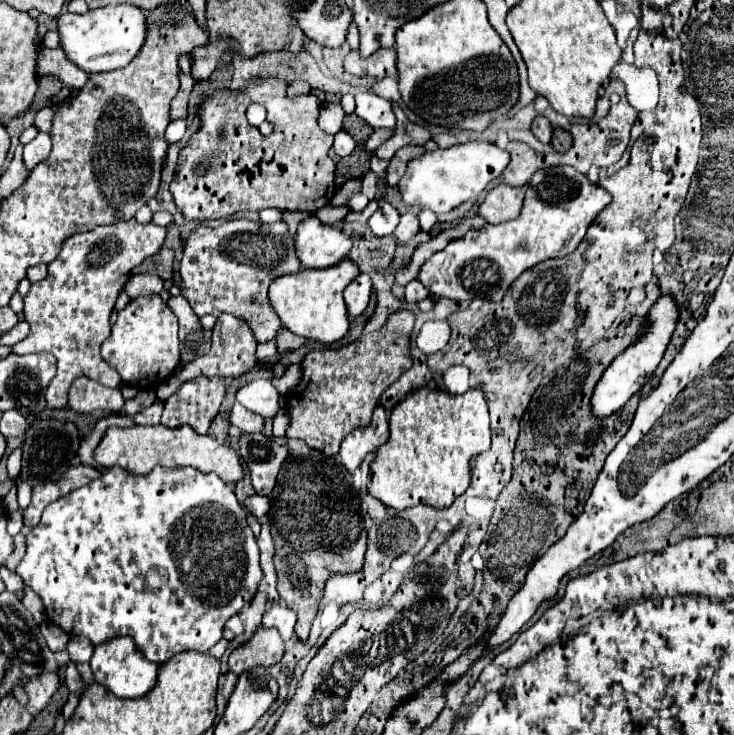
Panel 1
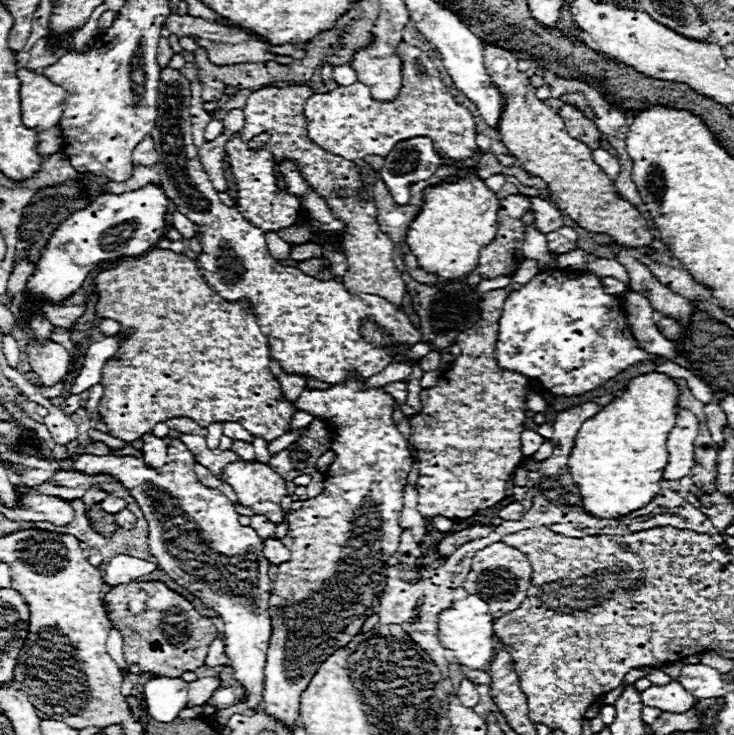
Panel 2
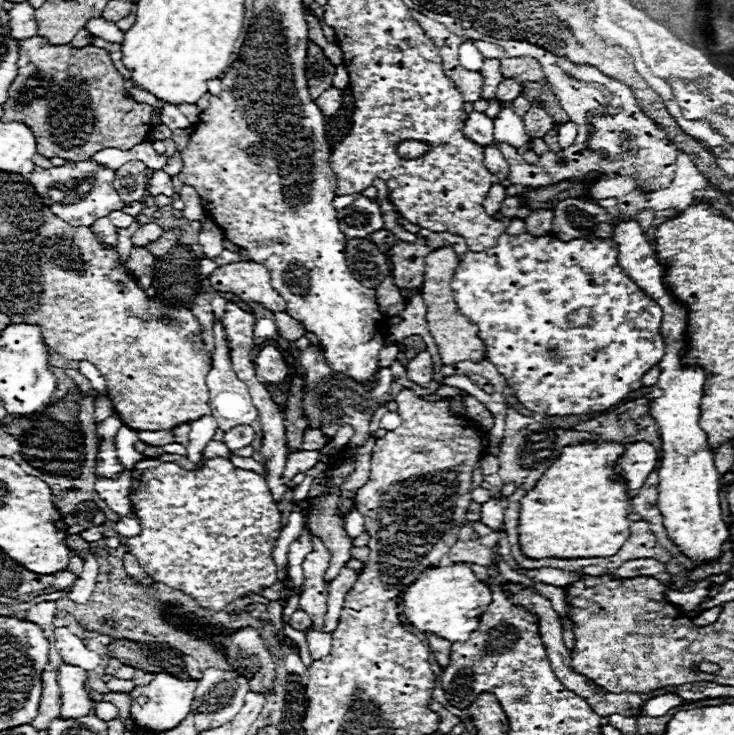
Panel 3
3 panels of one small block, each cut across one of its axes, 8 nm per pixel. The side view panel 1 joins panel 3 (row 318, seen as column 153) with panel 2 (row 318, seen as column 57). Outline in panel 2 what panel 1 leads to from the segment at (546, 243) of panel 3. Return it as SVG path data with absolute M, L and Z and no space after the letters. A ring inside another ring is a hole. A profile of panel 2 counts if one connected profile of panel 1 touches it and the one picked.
M566 270L554 272L554 276L540 274L520 292L508 296L504 302L504 316L500 316L496 358L500 368L538 380L546 390L558 396L580 396L606 384L632 364L653 360L657 372L672 378L686 378L688 388L698 400L708 402L712 398L710 386L698 376L638 346L626 324L620 300L608 296L596 276L580 276Z

